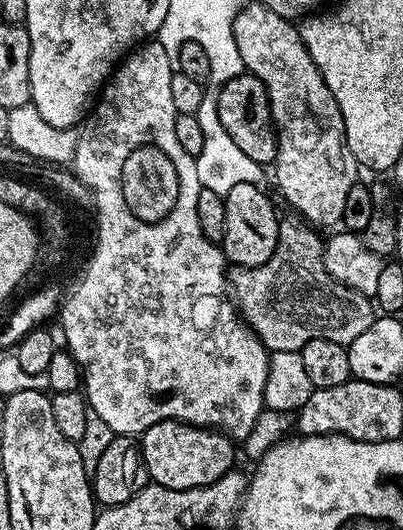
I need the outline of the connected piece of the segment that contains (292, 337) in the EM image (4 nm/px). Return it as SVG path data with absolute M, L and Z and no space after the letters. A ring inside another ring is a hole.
M282 218L275 253L258 267L233 267L228 272L227 283L231 288L235 306L246 325L261 339L266 351L298 351L307 341L326 339L336 343L349 344L373 324L375 303L370 296L361 295L355 289L335 281L323 265L325 244L322 236L312 226L306 225L300 218Z

